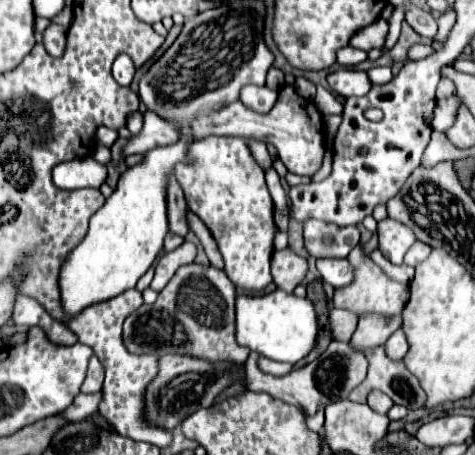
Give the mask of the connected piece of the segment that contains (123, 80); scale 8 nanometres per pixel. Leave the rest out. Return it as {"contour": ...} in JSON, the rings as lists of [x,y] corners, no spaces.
{"contour":[[[120,54],[114,62],[114,68],[112,68],[112,74],[114,74],[114,80],[120,84],[120,86],[130,86],[132,78],[134,78],[134,72],[136,72],[136,66],[134,66],[134,60],[128,56],[128,54]]]}

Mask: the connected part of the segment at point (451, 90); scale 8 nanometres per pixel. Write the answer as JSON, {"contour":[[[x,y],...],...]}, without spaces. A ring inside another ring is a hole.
{"contour":[[[442,77],[438,84],[436,98],[437,100],[441,100],[450,98],[450,96],[456,96],[456,86],[454,86],[452,80]]]}

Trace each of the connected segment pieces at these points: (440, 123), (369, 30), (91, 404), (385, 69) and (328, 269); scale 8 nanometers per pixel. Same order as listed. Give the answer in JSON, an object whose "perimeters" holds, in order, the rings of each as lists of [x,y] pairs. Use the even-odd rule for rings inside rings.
{"perimeters":[[[[450,98],[450,100],[444,100],[444,102],[438,102],[438,106],[434,108],[434,120],[432,120],[432,128],[442,132],[446,130],[454,118],[456,118],[456,110],[458,110],[458,100],[456,98]]],[[[378,18],[376,22],[368,24],[360,32],[356,32],[356,36],[352,36],[352,40],[350,40],[350,46],[366,50],[366,52],[372,48],[384,48],[386,34],[388,34],[388,22],[384,18]]],[[[78,394],[72,402],[72,406],[68,406],[64,412],[56,414],[62,416],[68,422],[76,422],[76,420],[86,420],[88,416],[92,416],[96,412],[96,406],[100,402],[100,394]]],[[[382,66],[382,68],[372,68],[368,70],[368,76],[372,80],[372,84],[386,84],[388,80],[392,80],[392,68],[390,66]]],[[[316,260],[316,268],[324,282],[334,288],[344,288],[344,284],[352,282],[352,264],[348,260]]]]}

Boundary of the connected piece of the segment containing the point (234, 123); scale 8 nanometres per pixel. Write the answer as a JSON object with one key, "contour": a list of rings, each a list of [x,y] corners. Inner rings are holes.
{"contour":[[[284,86],[280,90],[276,106],[266,112],[258,114],[246,108],[242,102],[234,102],[220,112],[200,118],[194,122],[194,136],[210,136],[210,134],[224,134],[224,136],[240,136],[240,138],[252,138],[266,144],[272,144],[278,150],[278,158],[284,162],[288,172],[300,174],[300,176],[314,176],[318,168],[322,166],[324,156],[324,136],[322,136],[324,120],[318,112],[316,104],[312,100],[302,98],[294,86]]]}

